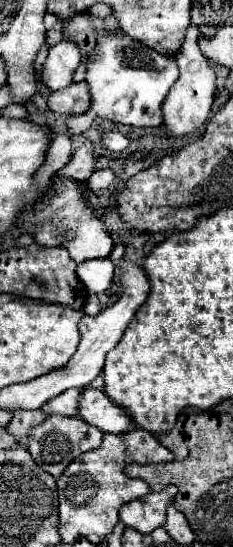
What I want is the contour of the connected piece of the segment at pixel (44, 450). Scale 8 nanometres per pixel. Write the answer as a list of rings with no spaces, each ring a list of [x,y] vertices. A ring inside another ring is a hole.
[[[46,417],[46,421],[30,431],[28,451],[34,457],[36,465],[42,467],[46,473],[60,477],[64,469],[82,453],[88,453],[92,449],[98,449],[102,445],[104,433],[100,429],[94,429],[92,425],[86,425],[84,421],[78,421],[78,417]]]

